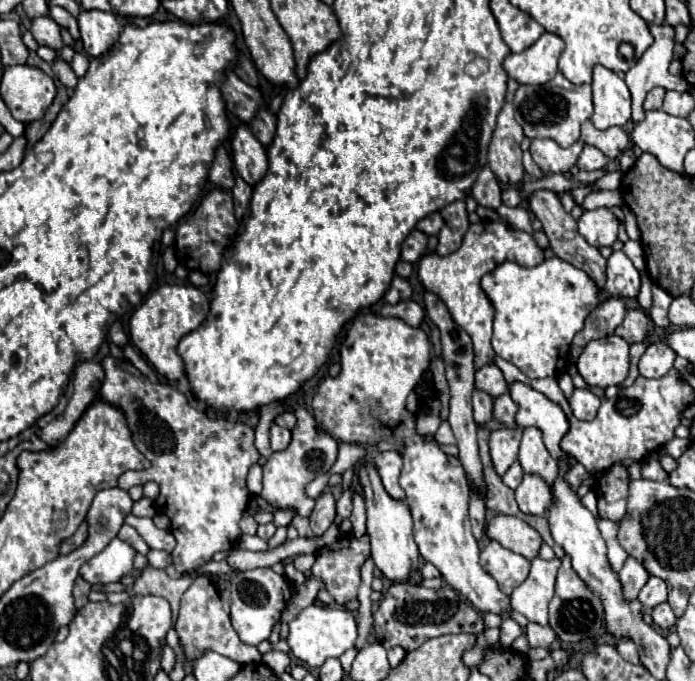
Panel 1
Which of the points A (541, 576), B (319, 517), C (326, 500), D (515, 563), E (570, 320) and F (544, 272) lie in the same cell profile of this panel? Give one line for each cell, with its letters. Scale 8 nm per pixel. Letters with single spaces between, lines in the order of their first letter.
A
B C
D
E F

